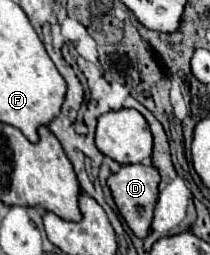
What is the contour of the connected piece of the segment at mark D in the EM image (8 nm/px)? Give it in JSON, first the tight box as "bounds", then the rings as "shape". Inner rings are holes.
{"bounds":[107,165,159,239],"shape":[[[123,165],[107,181],[115,205],[129,229],[145,239],[149,235],[153,209],[157,203],[159,173],[153,165]]]}

